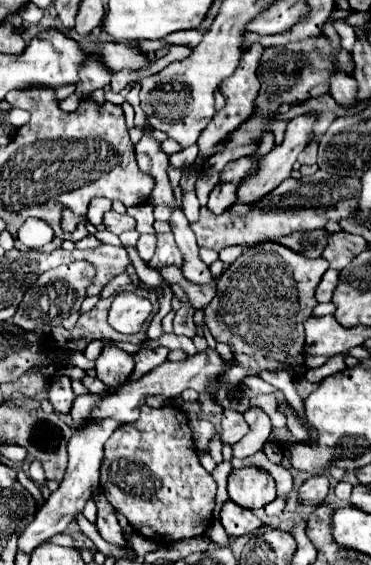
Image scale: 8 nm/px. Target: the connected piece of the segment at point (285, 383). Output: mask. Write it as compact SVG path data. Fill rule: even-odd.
M262 371L260 379L272 383L274 387L282 389L282 393L286 395L286 399L292 403L292 407L296 410L298 417L304 418L304 401L302 397L298 397L298 393L294 391L294 381L292 381L292 371Z

